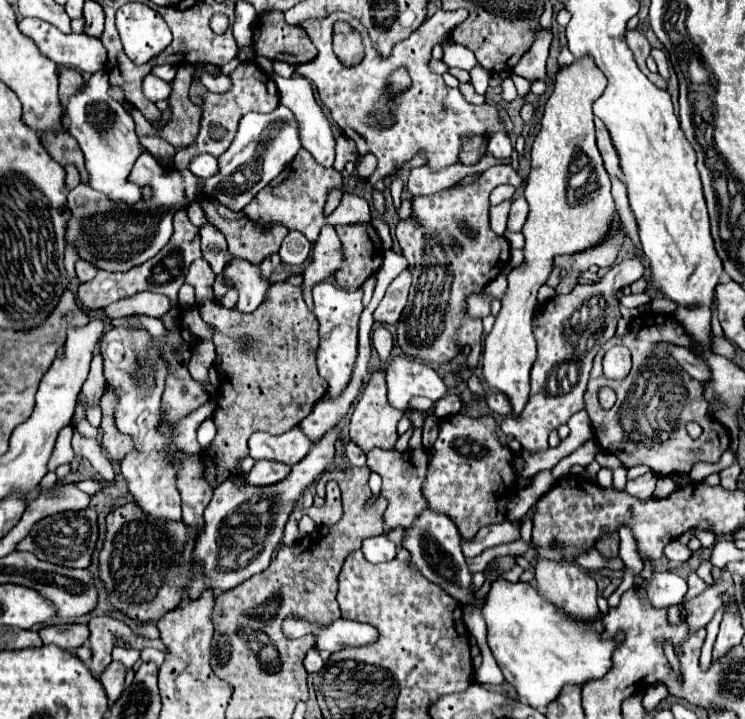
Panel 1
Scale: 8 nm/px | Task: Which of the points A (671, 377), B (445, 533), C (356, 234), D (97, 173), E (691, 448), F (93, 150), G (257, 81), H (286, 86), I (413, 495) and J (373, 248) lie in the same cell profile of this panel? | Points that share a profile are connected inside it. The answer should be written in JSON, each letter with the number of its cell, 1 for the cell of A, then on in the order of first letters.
{"A":1,"B":2,"C":3,"D":4,"E":1,"F":4,"G":5,"H":6,"I":7,"J":3}

